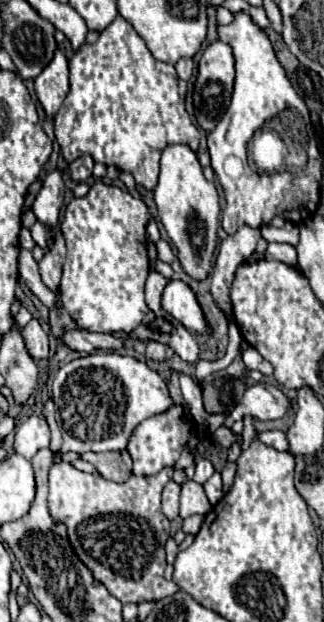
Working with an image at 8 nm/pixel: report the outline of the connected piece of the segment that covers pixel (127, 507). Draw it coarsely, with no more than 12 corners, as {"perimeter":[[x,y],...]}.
{"perimeter":[[173,468],[127,482],[49,470],[51,516],[123,604],[163,578]]}

